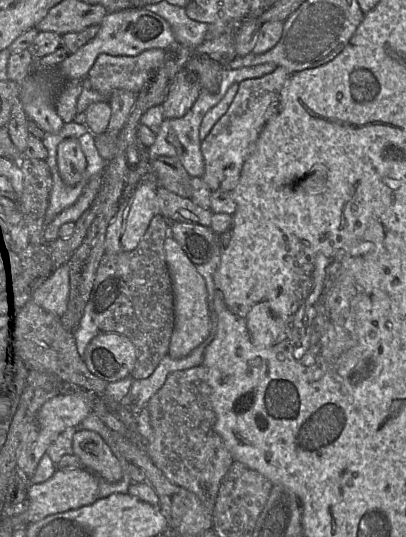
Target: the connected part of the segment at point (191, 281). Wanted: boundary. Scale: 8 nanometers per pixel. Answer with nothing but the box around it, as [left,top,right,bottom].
[164,235,211,359]

